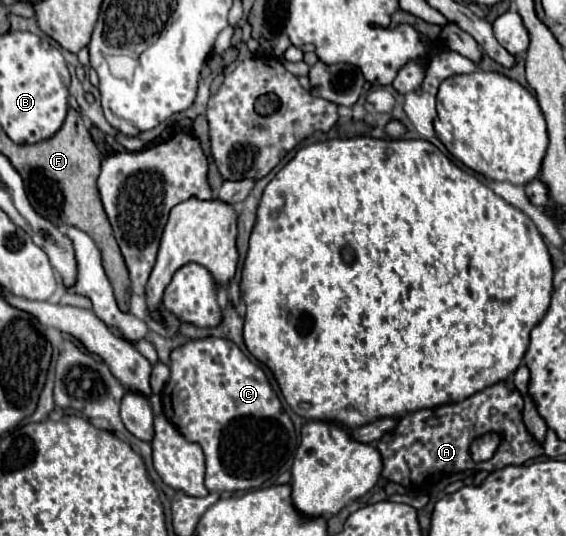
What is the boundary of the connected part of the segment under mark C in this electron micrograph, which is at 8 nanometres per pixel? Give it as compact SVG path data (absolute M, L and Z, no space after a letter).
M219 337L187 341L173 349L169 369L169 381L161 391L163 413L169 415L169 421L187 441L201 445L205 453L205 487L209 491L251 491L275 479L283 465L295 455L297 435L265 373L251 363L233 341Z

